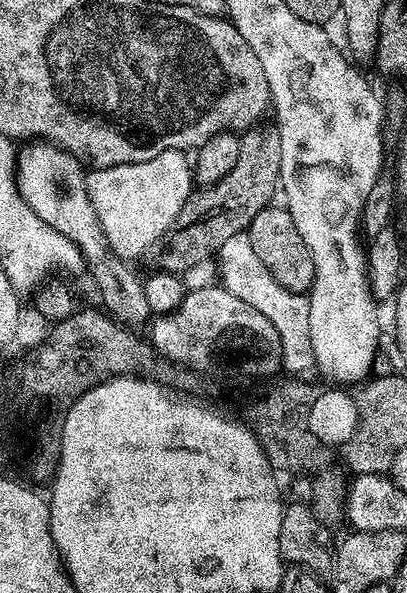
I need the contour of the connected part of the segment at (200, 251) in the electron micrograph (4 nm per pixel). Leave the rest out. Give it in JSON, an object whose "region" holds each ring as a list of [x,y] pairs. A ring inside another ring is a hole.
{"region":[[[255,127],[247,130],[241,136],[240,154],[236,159],[235,166],[226,174],[224,179],[220,179],[219,183],[205,186],[193,190],[184,206],[180,209],[180,213],[173,221],[172,227],[154,244],[146,254],[146,259],[150,261],[151,268],[167,273],[182,275],[194,265],[198,265],[204,261],[211,260],[235,233],[249,230],[252,219],[259,214],[260,210],[271,204],[277,194],[280,179],[280,139],[273,130],[262,131],[262,128]]]}

